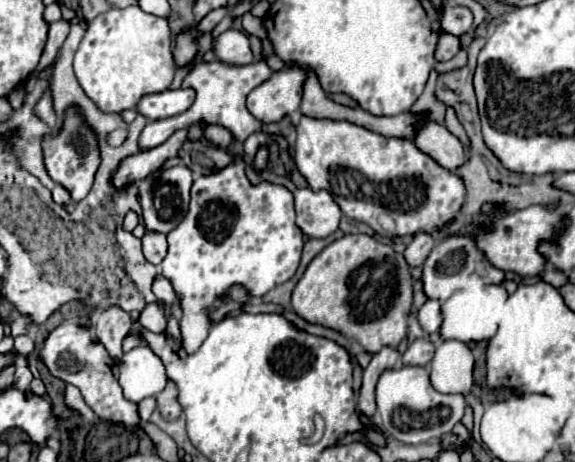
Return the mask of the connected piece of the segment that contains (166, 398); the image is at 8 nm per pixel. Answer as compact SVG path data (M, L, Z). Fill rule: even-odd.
M167 382L165 390L157 396L157 408L165 420L177 420L181 416L183 408L177 402L177 386L173 382Z

